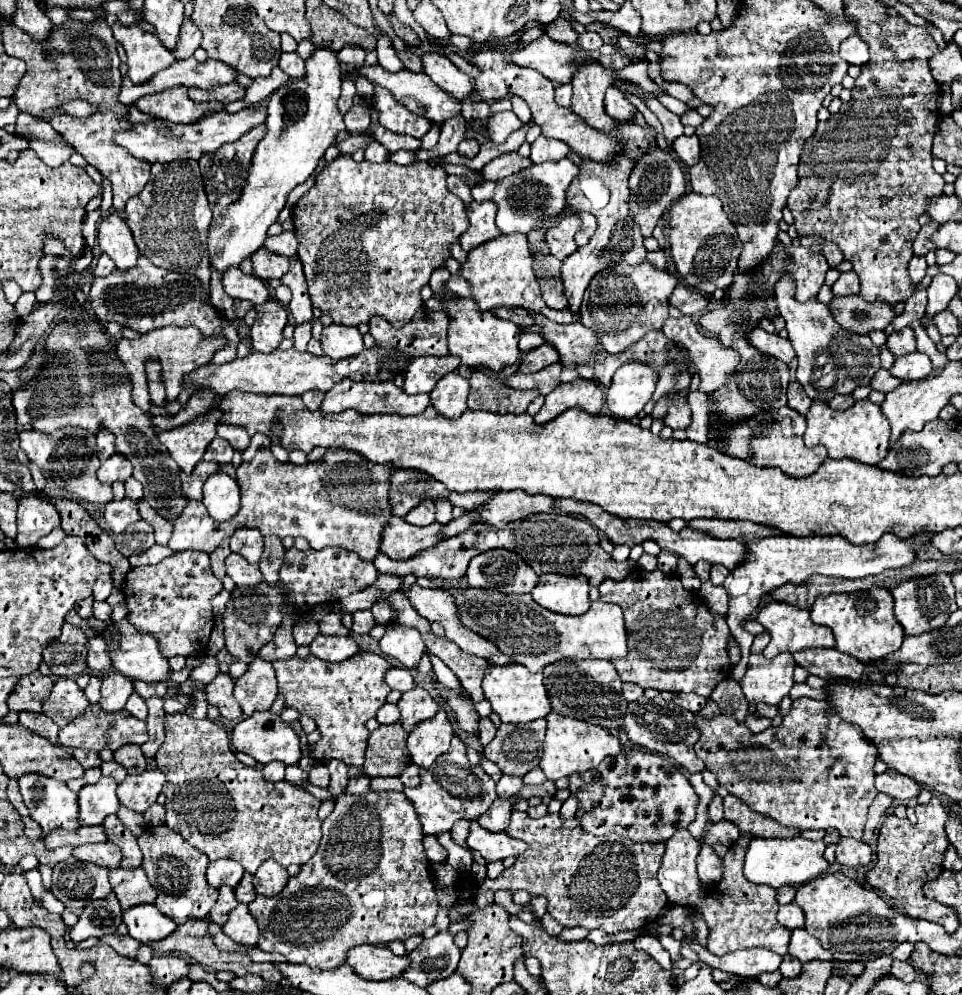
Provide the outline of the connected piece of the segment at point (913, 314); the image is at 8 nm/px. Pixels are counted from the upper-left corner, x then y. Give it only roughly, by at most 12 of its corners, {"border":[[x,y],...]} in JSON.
{"border":[[926,289],[905,303],[892,321],[895,331],[920,320],[927,306]]}

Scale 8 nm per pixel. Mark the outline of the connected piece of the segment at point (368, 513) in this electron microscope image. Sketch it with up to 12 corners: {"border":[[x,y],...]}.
{"border":[[343,448],[236,469],[241,510],[187,500],[169,548],[213,552],[237,528],[373,560],[397,468]]}

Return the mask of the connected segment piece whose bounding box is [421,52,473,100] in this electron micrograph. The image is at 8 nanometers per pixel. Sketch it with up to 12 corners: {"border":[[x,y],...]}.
{"border":[[421,54],[423,72],[463,100],[473,82],[445,54]]}

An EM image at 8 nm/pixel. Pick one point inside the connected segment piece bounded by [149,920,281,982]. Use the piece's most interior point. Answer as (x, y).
(192, 939)

